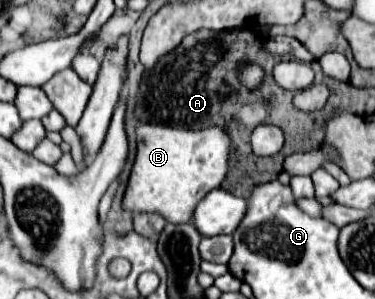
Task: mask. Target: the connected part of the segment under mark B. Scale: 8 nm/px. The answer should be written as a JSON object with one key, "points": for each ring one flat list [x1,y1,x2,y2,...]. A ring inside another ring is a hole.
{"points":[[137,125,137,153,121,207,131,213,159,213,167,223,189,223,195,205,227,175,229,137,219,127,199,131]]}

